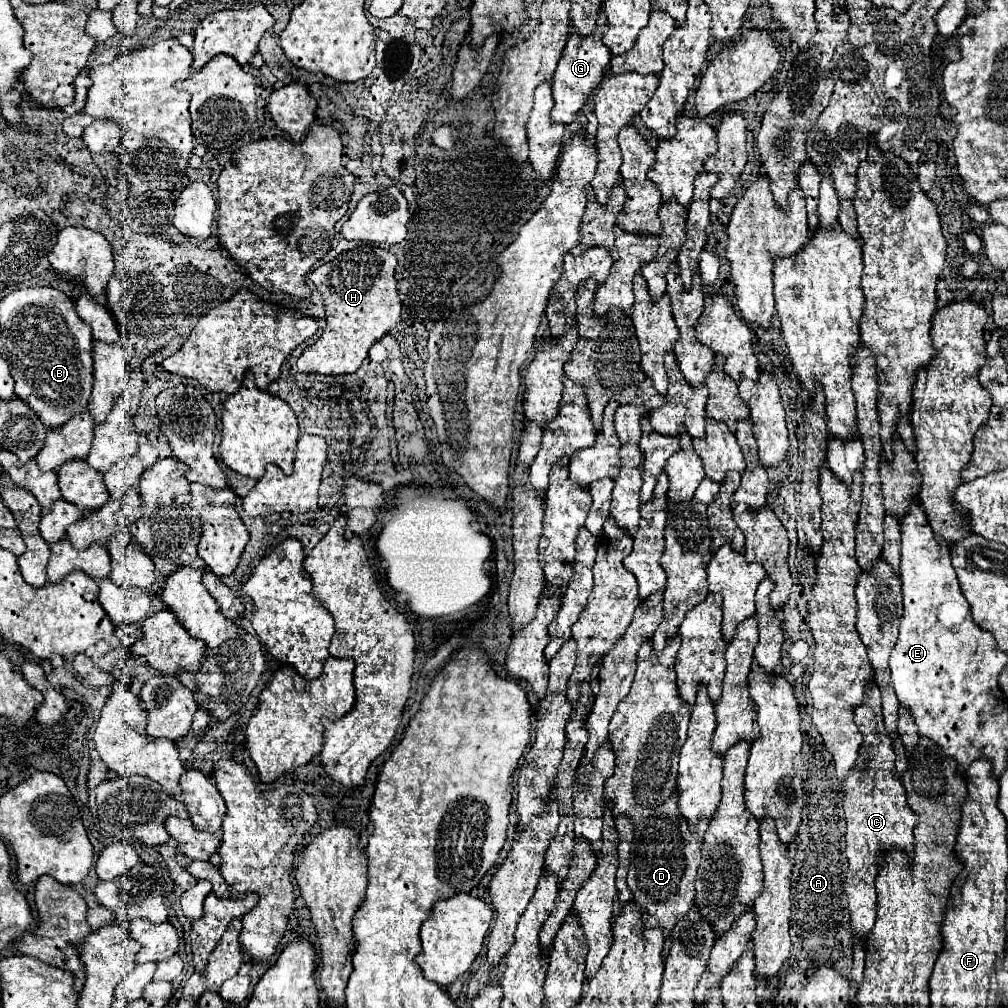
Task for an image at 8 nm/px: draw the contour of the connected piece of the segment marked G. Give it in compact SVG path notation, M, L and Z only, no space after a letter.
M596 27L590 35L582 35L574 29L568 29L568 39L562 51L562 57L558 61L554 79L552 79L552 93L554 93L554 109L550 113L552 121L556 123L572 123L576 119L576 113L582 111L586 99L594 93L596 85L602 79L604 69L610 65L612 53L610 49L602 43L602 29Z

